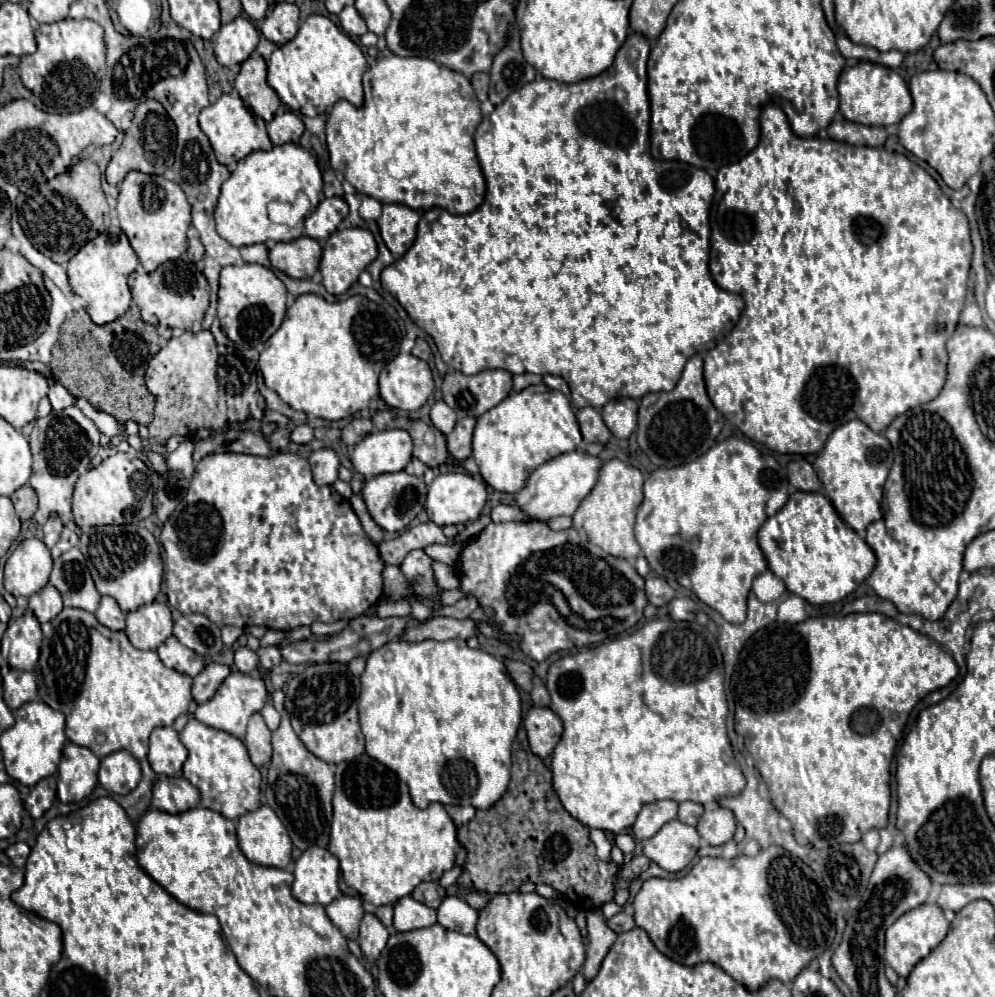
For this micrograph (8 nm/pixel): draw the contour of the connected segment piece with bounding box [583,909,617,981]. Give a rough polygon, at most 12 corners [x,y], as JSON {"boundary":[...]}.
{"boundary":[[601,909],[587,911],[589,947],[583,975],[591,981],[617,935]]}

